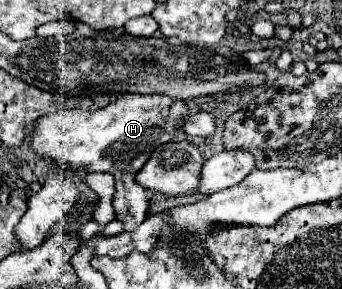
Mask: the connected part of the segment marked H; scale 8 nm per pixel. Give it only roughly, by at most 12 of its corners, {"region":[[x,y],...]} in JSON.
{"region":[[121,93],[39,119],[37,155],[111,173],[116,219],[145,221],[135,173],[175,137],[187,103]]}

